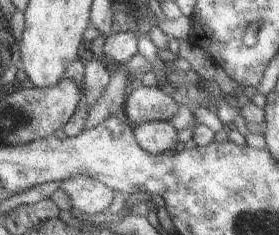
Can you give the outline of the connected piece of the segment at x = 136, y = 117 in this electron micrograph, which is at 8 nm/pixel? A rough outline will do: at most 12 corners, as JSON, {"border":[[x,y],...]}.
{"border":[[159,86],[130,90],[124,119],[134,127],[170,121],[181,104]]}

